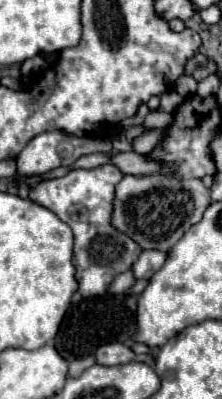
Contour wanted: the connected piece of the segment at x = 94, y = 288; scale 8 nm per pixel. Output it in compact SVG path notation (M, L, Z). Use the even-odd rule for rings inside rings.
M113 163L95 169L71 169L63 177L39 181L29 191L29 199L41 207L53 211L61 221L65 221L75 237L73 265L75 279L79 283L79 293L83 297L103 295L115 275L131 269L133 261L139 257L141 247L127 235L111 227L111 201L113 189L121 181L123 173Z

